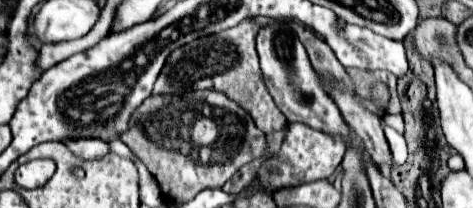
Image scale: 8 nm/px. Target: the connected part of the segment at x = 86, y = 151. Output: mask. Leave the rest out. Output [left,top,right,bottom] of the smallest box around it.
[66,139,110,159]

